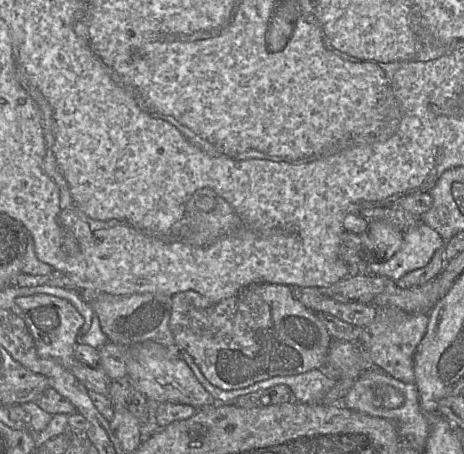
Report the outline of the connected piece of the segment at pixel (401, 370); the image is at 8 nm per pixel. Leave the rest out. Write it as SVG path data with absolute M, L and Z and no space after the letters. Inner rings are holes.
M377 308L374 320L361 327L358 344L375 368L381 368L401 382L414 383L413 357L426 334L428 323L428 314L408 314L400 308Z

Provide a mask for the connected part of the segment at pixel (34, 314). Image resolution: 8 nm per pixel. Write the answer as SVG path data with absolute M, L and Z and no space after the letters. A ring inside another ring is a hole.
M47 294L17 297L15 303L22 310L22 317L34 339L39 355L56 360L71 371L77 362L74 358L77 335L84 324L80 312L69 301Z

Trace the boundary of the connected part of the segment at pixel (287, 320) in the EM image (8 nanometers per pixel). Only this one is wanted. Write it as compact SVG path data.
M251 284L232 297L212 302L193 290L172 296L169 328L177 351L190 354L206 379L222 390L236 390L276 376L322 369L333 340L319 315L293 297L289 286Z

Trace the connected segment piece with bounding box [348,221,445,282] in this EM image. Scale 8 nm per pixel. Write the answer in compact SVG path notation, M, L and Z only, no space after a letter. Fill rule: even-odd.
M420 221L403 233L402 247L392 258L377 262L358 256L355 263L348 265L350 275L383 276L396 282L407 273L425 267L443 246L445 242L439 233Z

